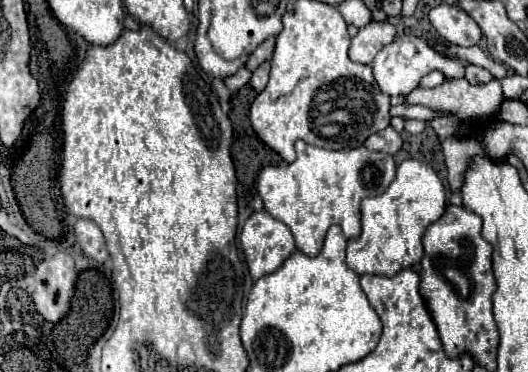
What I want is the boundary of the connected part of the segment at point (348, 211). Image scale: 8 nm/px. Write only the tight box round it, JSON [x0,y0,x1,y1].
[256,140,396,256]

